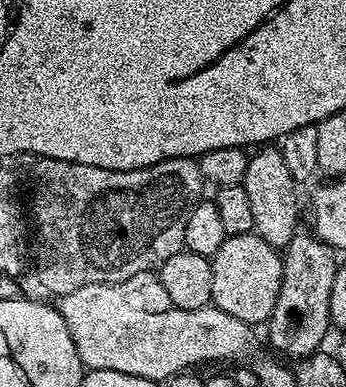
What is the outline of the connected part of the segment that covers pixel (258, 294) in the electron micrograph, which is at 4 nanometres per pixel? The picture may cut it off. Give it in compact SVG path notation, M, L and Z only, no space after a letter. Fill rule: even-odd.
M255 233L225 238L220 249L211 256L212 306L223 309L223 313L231 313L231 317L239 317L239 321L244 323L264 324L279 297L279 285L283 281L282 258L278 248L267 245L267 241Z

